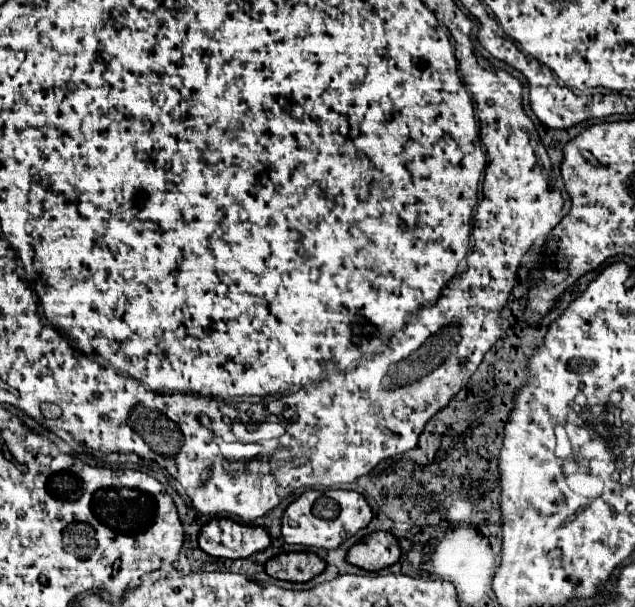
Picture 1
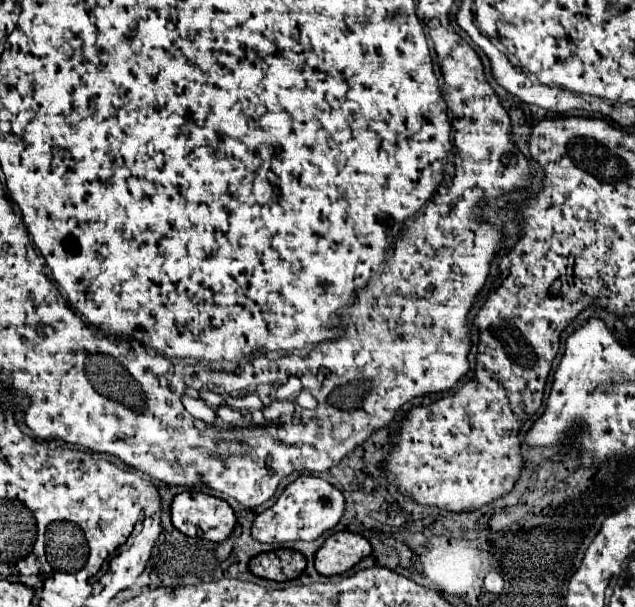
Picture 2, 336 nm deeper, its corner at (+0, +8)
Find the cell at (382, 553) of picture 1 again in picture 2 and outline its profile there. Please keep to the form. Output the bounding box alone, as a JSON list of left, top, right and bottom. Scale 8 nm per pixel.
[314,531,372,577]

